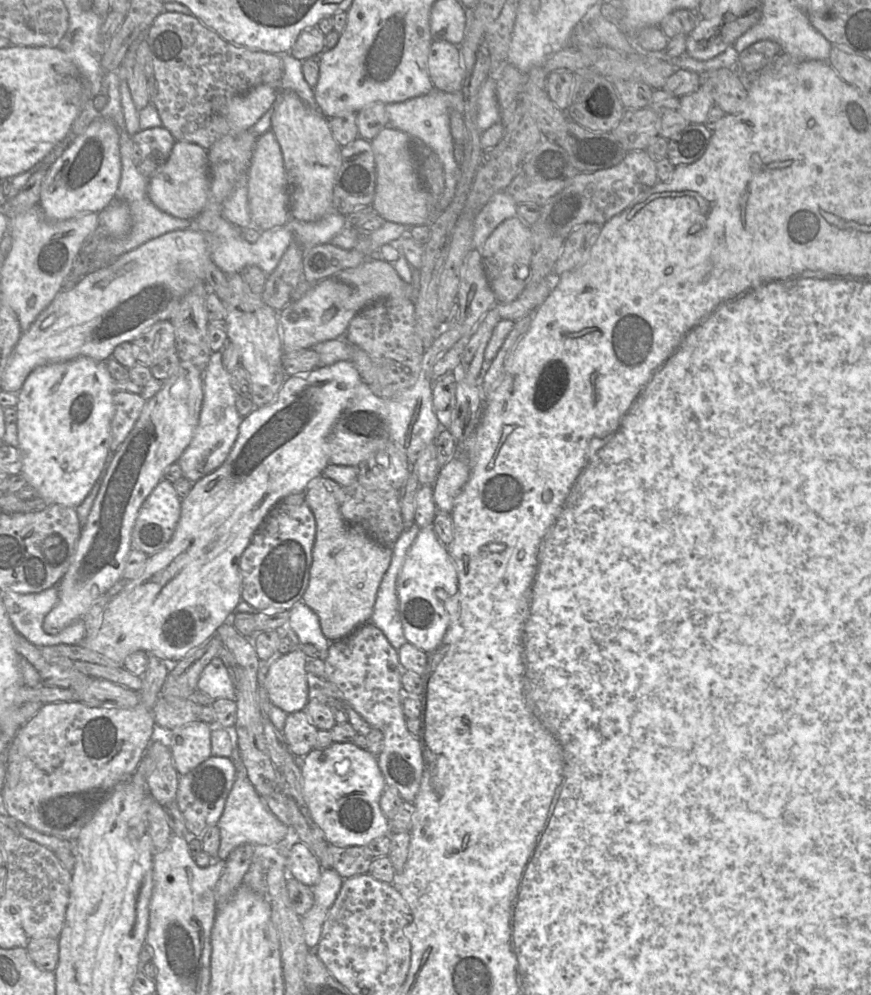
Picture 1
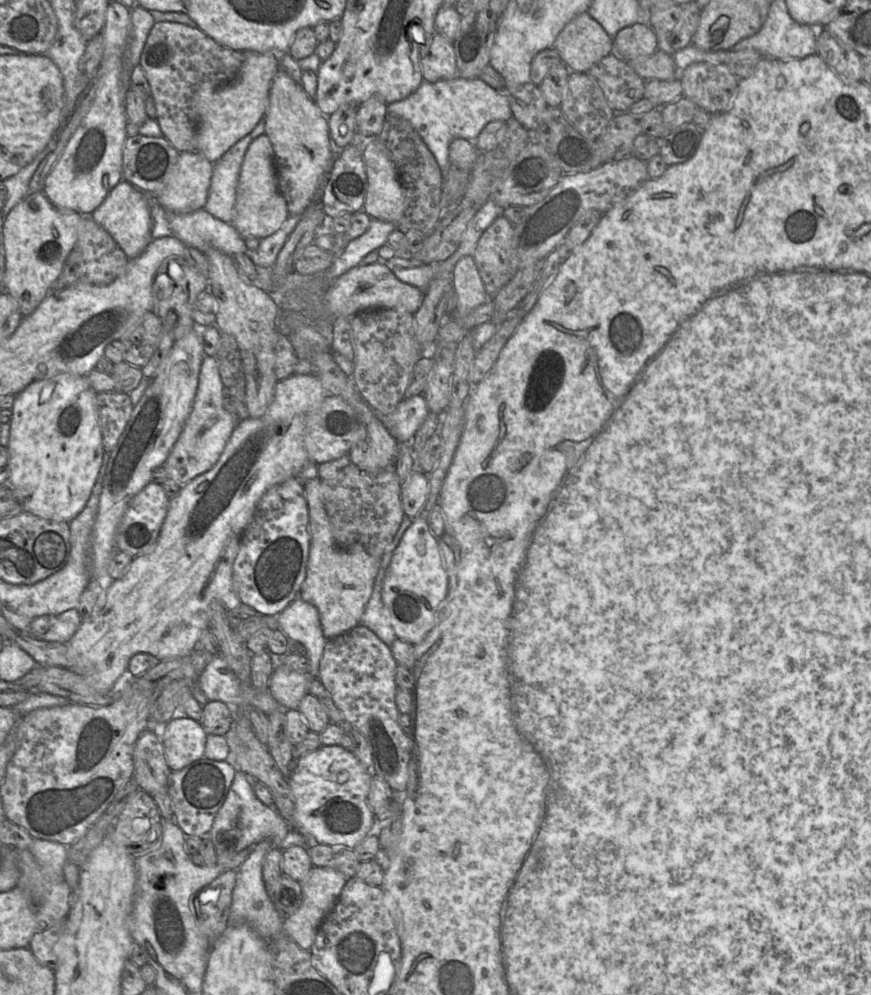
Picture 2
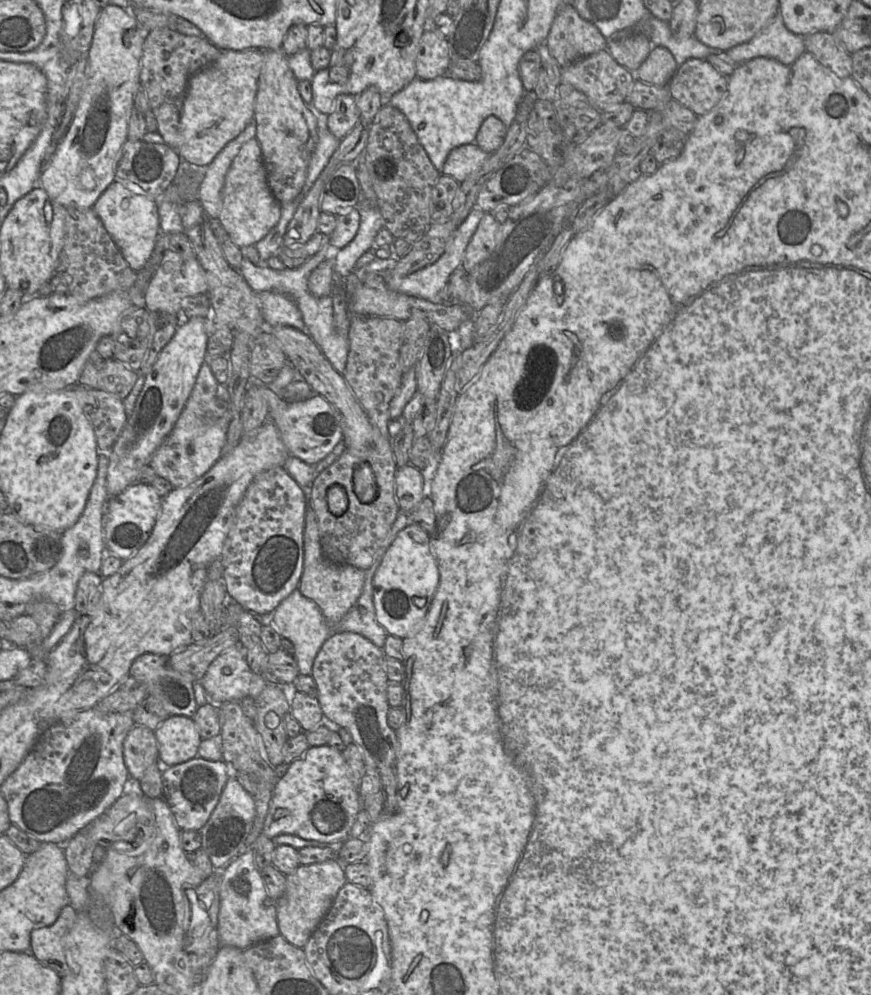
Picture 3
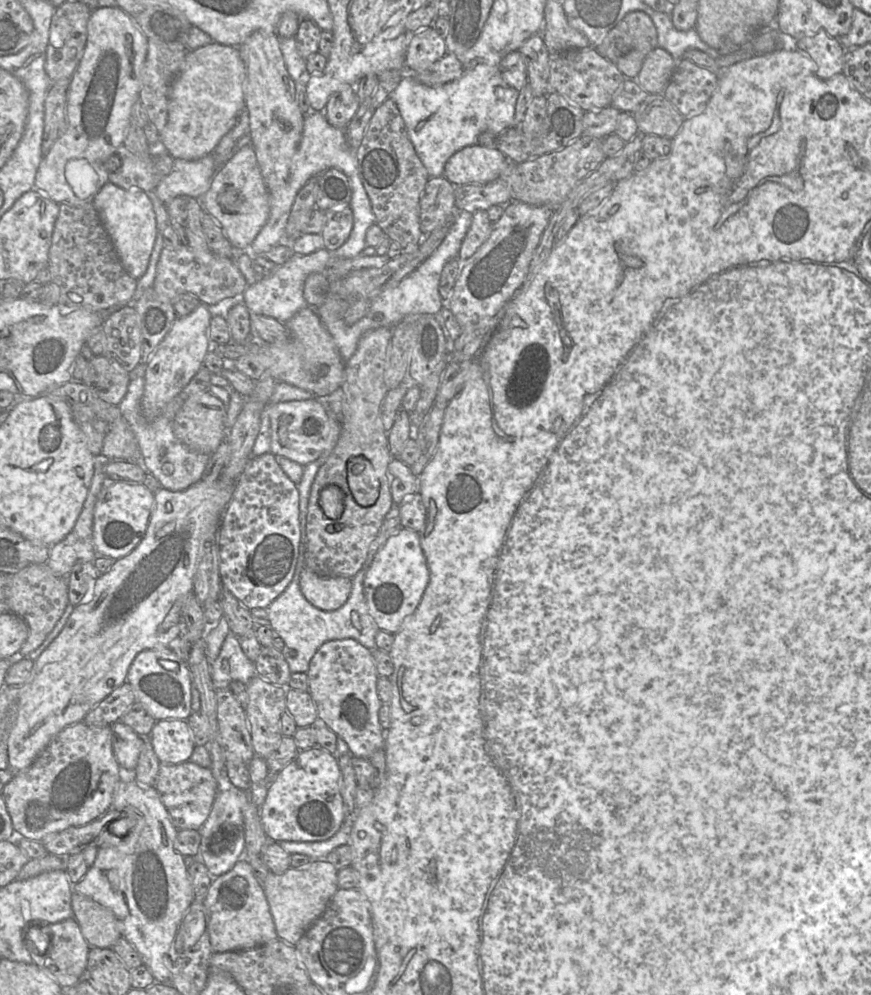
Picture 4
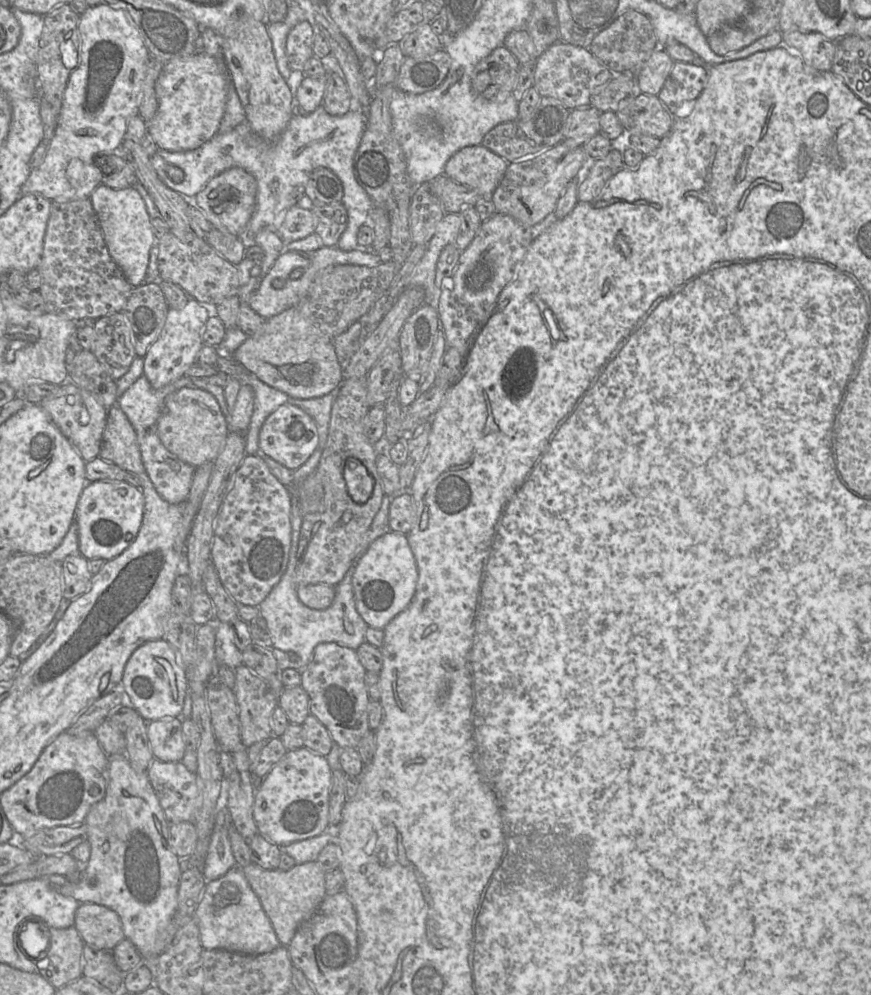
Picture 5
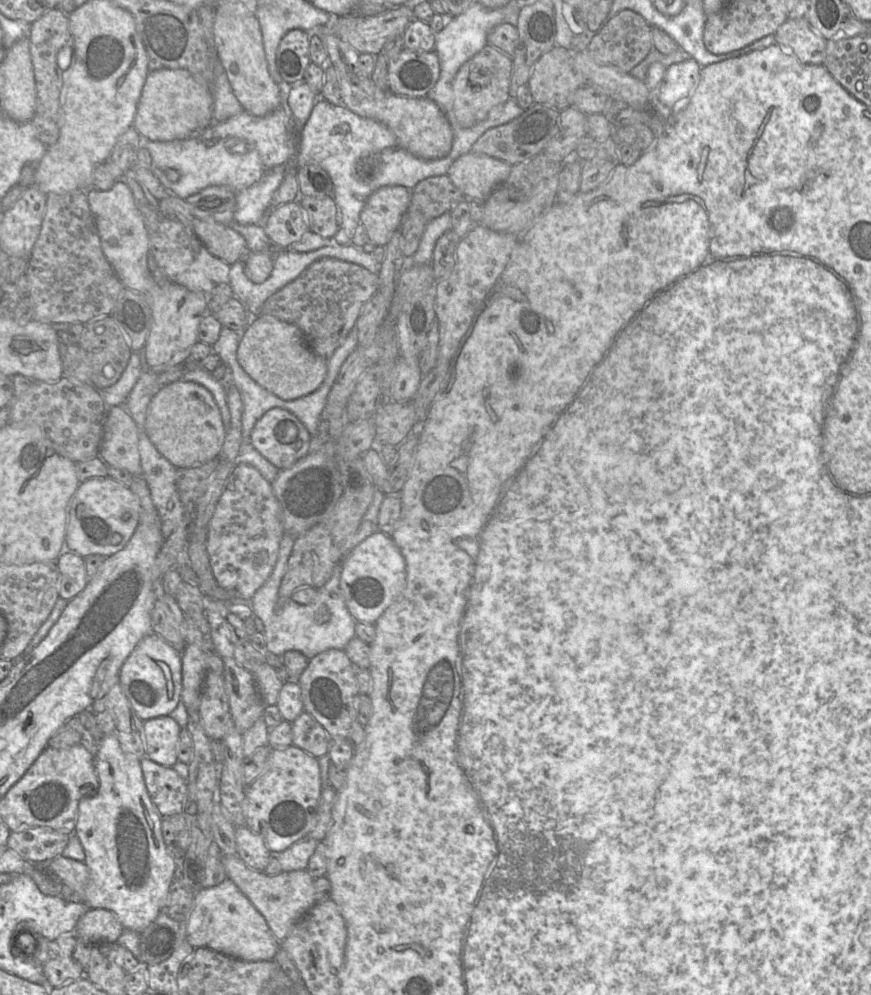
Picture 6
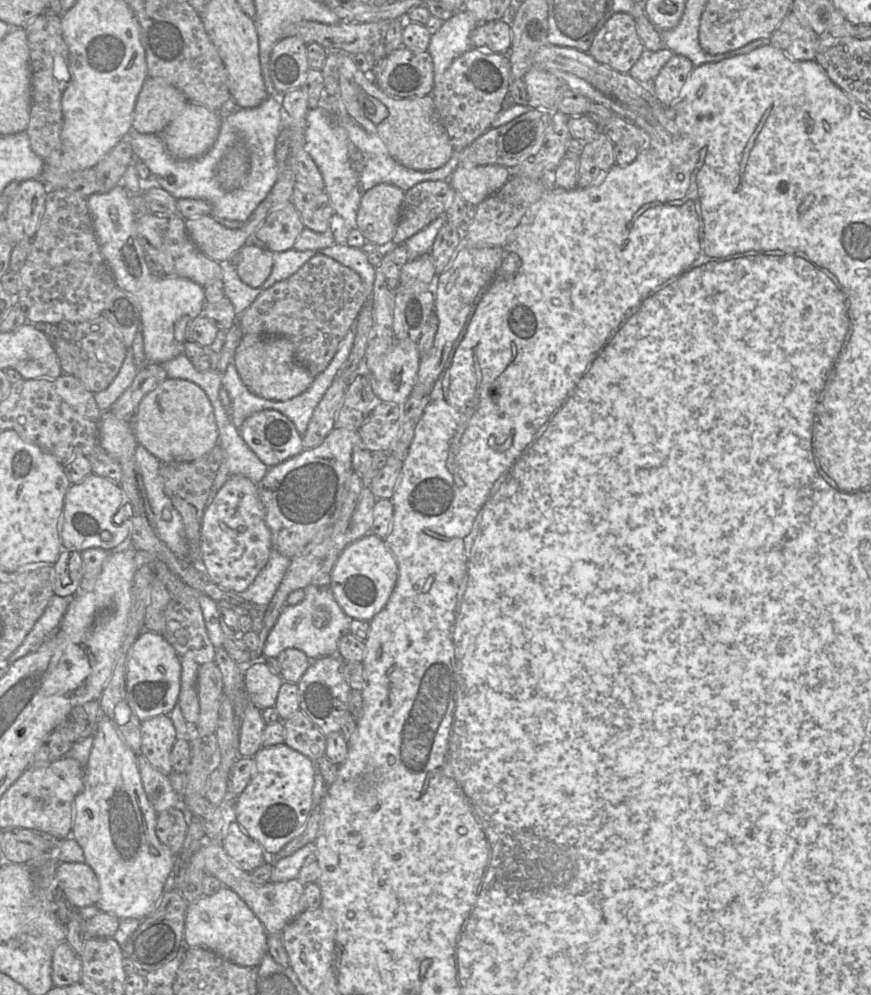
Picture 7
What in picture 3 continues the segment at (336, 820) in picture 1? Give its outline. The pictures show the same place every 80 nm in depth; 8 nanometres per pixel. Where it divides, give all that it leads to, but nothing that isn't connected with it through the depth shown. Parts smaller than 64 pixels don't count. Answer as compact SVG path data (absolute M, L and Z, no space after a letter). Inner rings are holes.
M328 746L309 747L302 756L287 767L275 767L278 779L272 788L272 797L261 833L272 839L280 834L296 835L318 843L343 843L361 811L361 799L342 752Z

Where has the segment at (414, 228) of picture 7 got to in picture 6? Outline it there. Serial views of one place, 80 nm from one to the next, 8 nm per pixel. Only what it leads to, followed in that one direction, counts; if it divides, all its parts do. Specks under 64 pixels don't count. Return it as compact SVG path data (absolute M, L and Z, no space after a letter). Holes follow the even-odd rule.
M447 174L426 178L411 190L411 204L418 207L429 221L450 212L464 200L468 199Z

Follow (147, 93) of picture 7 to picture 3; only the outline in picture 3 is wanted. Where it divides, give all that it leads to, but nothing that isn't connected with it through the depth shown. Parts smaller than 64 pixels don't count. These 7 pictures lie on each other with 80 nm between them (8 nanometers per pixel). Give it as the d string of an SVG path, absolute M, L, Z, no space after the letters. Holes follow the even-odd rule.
M261 49L222 50L221 55L213 63L200 69L190 78L180 117L182 143L177 148L182 162L190 163L204 175L205 168L223 147L237 137L253 120L258 78L264 61L264 53L265 50Z

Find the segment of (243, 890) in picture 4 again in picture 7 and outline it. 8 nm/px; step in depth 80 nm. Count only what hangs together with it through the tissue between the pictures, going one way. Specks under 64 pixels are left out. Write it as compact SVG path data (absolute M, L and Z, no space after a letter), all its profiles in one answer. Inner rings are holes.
M226 886L213 895L202 895L189 904L184 935L188 948L207 948L244 967L258 966L268 952L268 933L263 924L240 896Z

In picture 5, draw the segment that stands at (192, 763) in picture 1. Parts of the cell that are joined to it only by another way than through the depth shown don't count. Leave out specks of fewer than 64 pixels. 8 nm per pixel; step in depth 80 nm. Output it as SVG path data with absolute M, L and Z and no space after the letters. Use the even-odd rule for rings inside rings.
M179 718L148 721L146 729L154 759L161 762L182 760L186 746Z

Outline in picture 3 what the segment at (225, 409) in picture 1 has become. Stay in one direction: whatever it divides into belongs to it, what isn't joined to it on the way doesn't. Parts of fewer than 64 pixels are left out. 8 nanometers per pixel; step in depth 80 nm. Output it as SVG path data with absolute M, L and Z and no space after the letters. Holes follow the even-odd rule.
M203 362L193 389L173 429L153 454L149 465L157 476L168 480L174 488L181 488L203 476L221 457L226 444L228 415L207 418L207 405L215 402L218 382L209 365Z

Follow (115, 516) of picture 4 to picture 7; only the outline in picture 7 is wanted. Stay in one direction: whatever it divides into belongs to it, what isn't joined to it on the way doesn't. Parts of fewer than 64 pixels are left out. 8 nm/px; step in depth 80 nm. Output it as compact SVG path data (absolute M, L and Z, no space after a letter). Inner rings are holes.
M95 473L86 476L79 483L71 484L64 498L64 519L61 533L63 549L82 552L89 548L102 548L106 551L116 548L129 536L132 529L130 518L125 519L121 524L115 524L113 521L113 517L125 503L127 503L127 496L121 486Z

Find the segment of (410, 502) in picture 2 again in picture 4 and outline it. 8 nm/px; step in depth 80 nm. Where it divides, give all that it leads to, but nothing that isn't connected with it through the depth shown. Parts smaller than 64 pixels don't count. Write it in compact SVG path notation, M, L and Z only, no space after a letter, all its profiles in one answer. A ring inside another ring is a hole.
M392 458L388 465L391 494L394 504L399 506L410 495L419 493L419 477L410 466L398 458Z

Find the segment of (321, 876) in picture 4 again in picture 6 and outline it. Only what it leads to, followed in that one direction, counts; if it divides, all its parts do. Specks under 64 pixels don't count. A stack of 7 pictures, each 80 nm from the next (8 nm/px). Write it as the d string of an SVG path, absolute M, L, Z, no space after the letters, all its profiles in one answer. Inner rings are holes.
M223 854L222 863L227 878L235 883L239 890L263 915L271 932L279 942L282 942L289 935L294 924L316 903L315 879L306 869L267 875L263 871L248 867L237 855L230 854Z

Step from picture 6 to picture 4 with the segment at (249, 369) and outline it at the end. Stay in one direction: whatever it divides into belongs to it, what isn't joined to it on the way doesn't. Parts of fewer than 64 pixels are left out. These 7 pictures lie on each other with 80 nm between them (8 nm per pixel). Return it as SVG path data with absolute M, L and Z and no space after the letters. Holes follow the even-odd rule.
M305 307L299 310L285 323L290 331L291 340L282 346L262 345L252 348L252 344L219 344L209 340L209 350L223 359L237 359L250 350L259 351L259 361L268 370L269 375L278 382L285 382L311 392L315 397L328 397L340 390L345 370L345 362L325 326L318 317L315 308Z

